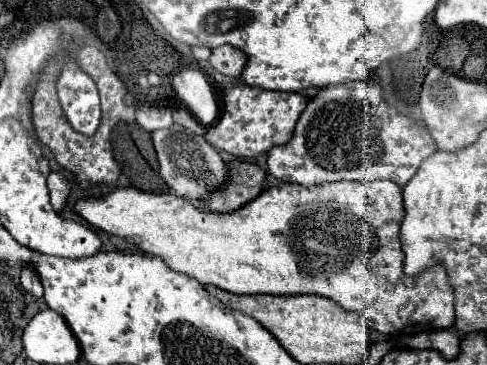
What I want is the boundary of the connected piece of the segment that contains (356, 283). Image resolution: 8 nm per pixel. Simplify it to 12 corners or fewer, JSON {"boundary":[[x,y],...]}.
{"boundary":[[278,184],[230,214],[112,188],[90,226],[232,294],[320,294],[388,336],[452,328],[404,274],[402,188]]}

